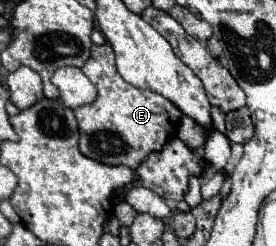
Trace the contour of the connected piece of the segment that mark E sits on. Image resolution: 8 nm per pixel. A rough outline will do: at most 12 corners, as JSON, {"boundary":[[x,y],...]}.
{"boundary":[[113,48],[81,70],[97,100],[75,110],[83,156],[135,170],[181,118],[125,82]]}

